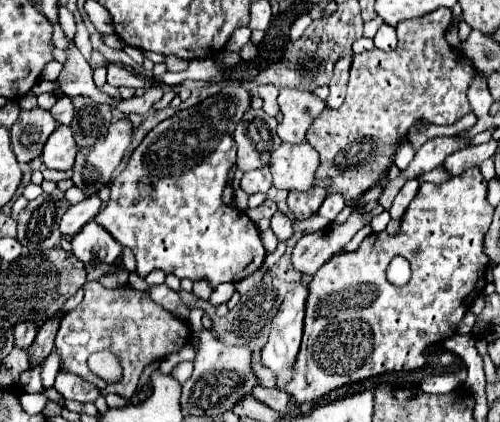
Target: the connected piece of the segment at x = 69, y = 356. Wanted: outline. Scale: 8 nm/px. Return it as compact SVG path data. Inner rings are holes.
M87 281L83 289L83 301L61 319L61 327L55 339L55 347L61 353L61 369L77 373L83 379L95 383L103 395L117 393L129 399L137 387L137 379L141 377L143 369L179 351L191 339L191 331L185 321L175 319L171 313L167 313L167 309L153 303L145 291L137 291L133 287L107 289L99 281ZM103 349L117 355L121 363L123 377L117 383L103 381L87 367L89 353Z

